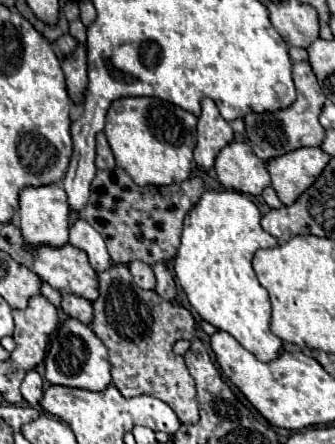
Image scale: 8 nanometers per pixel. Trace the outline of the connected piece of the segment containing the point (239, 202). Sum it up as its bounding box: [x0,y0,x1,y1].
[174,189,282,361]

